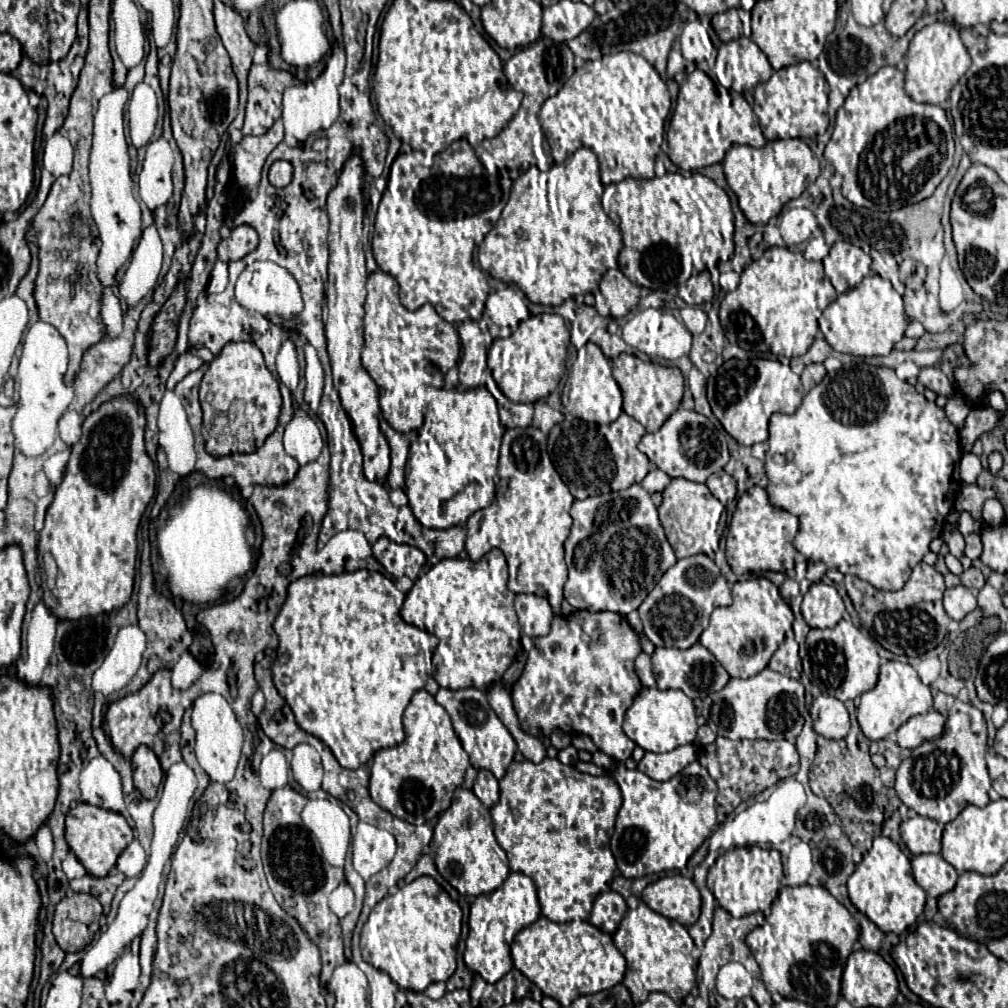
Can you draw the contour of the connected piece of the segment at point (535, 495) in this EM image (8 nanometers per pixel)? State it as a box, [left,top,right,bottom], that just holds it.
[466,426,574,616]

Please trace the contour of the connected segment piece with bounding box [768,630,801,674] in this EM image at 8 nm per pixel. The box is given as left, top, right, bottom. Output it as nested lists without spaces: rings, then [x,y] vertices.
[[[790,630],[786,633],[784,642],[780,644],[771,657],[768,667],[776,672],[788,674],[791,670],[796,669],[800,663],[799,645],[795,640],[793,631]]]

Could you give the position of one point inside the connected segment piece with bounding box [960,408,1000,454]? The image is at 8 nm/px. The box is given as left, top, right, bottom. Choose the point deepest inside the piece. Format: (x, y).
(980, 420)

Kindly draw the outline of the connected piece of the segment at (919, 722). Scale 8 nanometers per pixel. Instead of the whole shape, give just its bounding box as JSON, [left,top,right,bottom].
[896,710,946,748]

